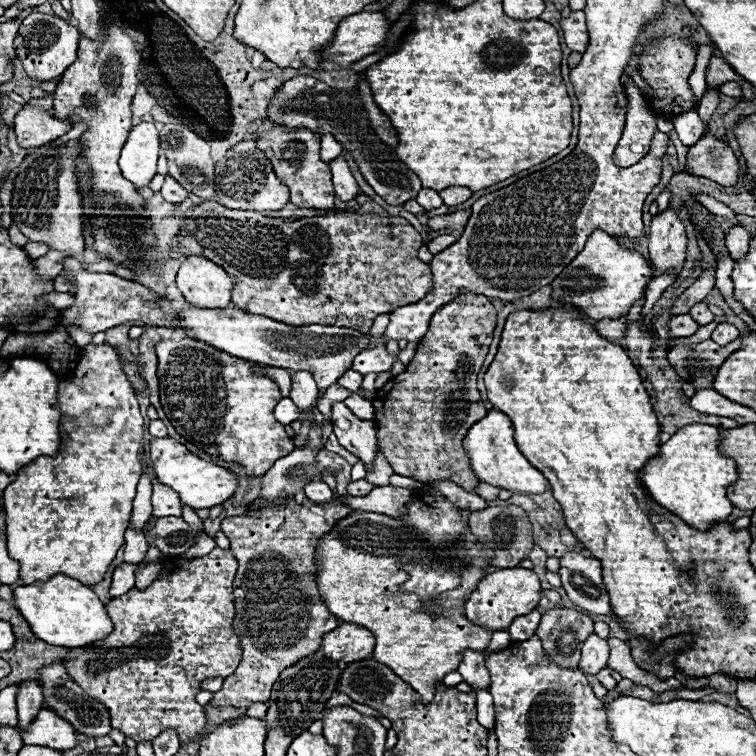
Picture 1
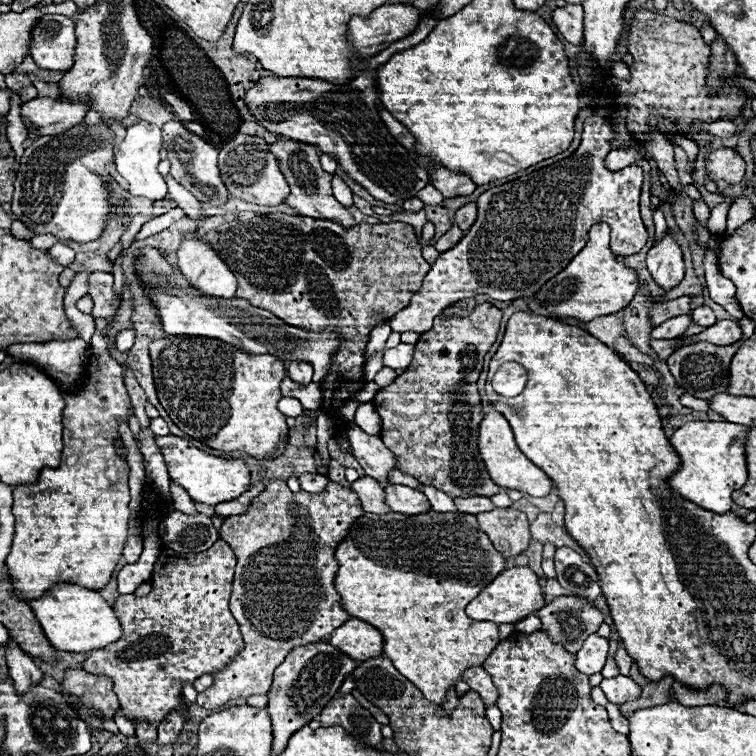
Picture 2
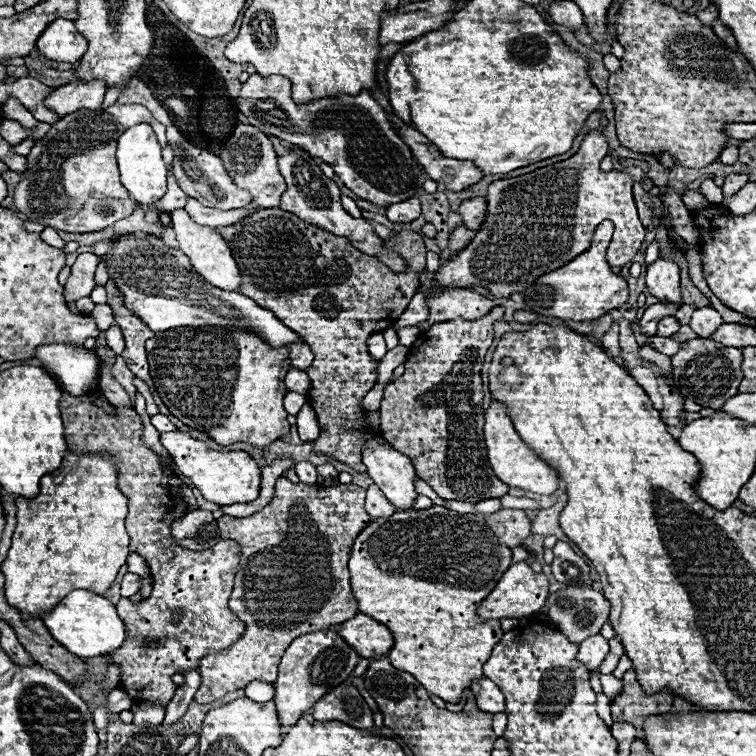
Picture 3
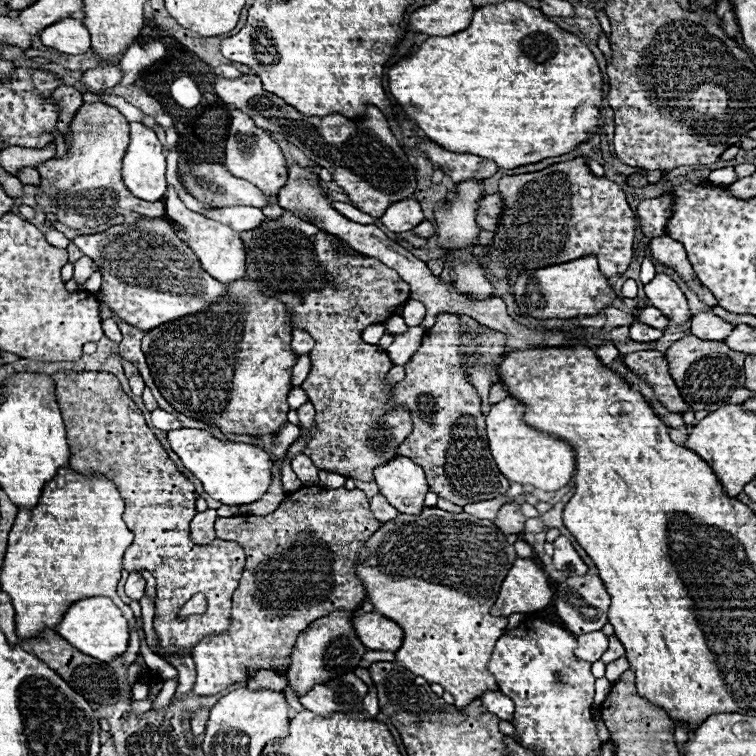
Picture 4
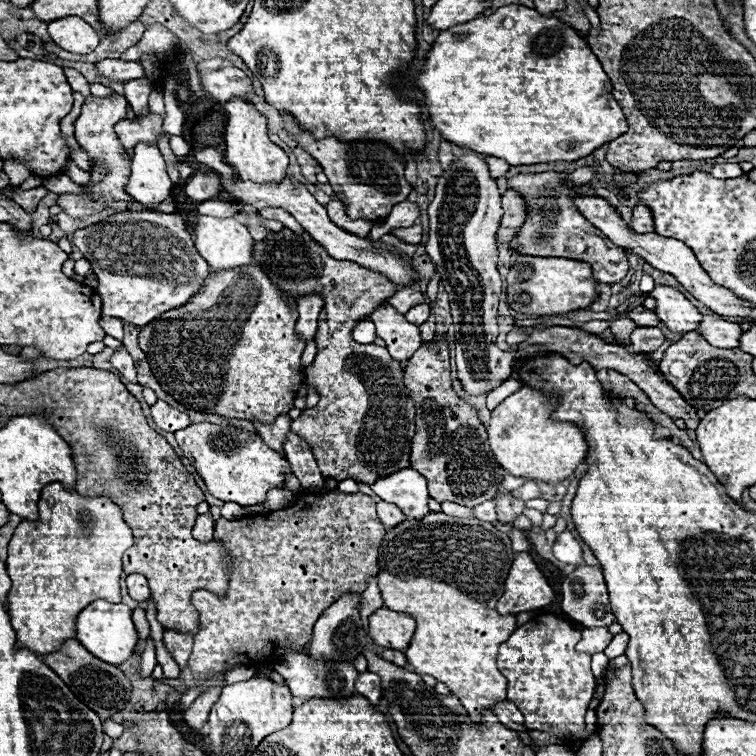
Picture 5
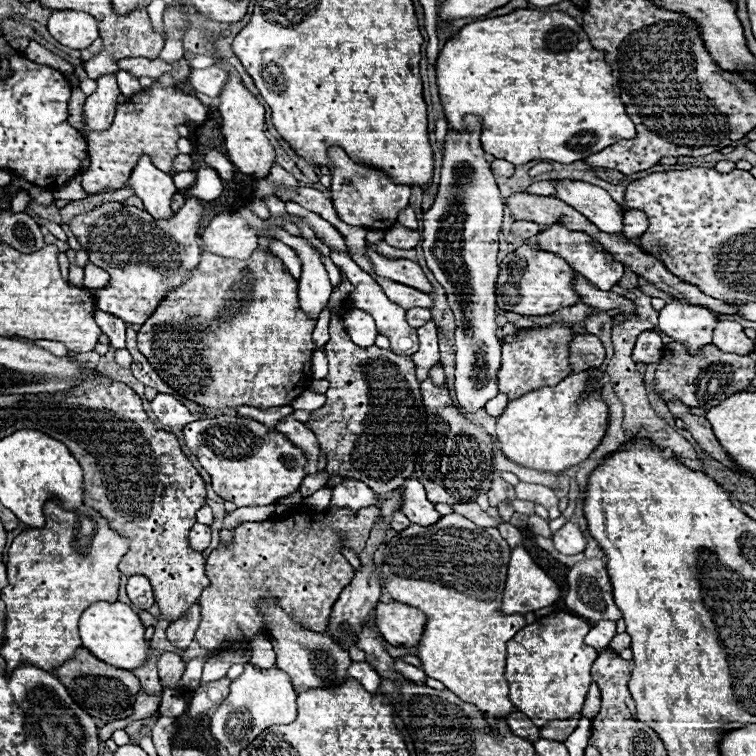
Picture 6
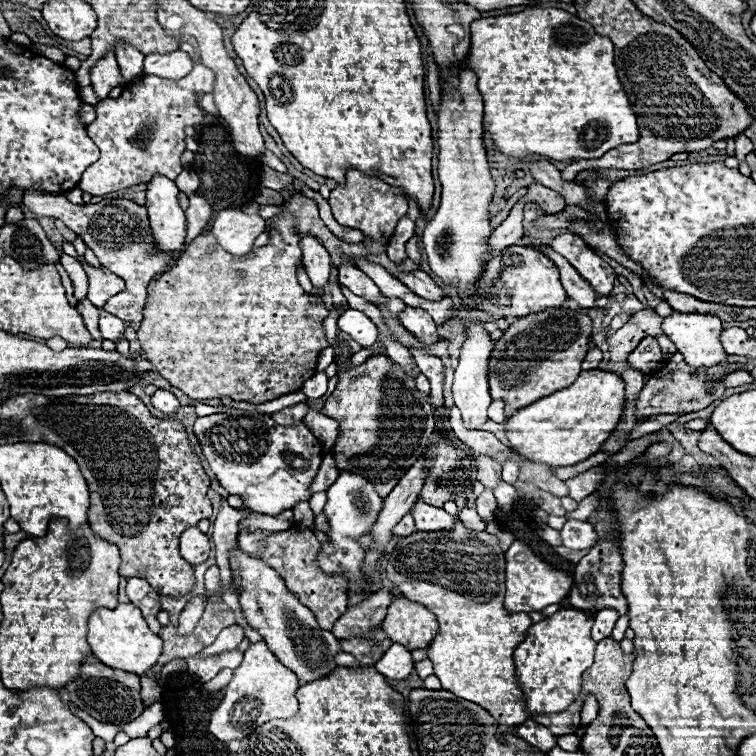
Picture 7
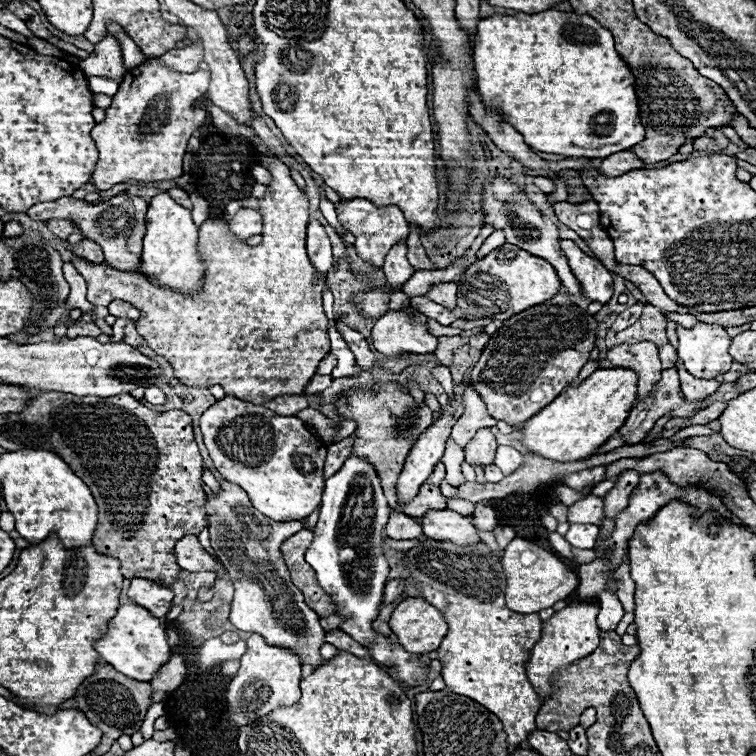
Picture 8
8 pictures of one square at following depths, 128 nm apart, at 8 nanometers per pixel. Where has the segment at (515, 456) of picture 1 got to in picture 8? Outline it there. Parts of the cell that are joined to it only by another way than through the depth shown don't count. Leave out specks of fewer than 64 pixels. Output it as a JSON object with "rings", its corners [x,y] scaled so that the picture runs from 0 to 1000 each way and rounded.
{"rings":[[[812,484],[812,487],[791,487],[783,492],[765,513],[751,513],[749,519],[738,521],[722,540],[717,540],[712,548],[706,548],[690,569],[690,585],[701,593],[701,598],[714,601],[720,606],[735,608],[735,611],[762,611],[767,606],[775,606],[788,598],[788,590],[796,590],[831,553],[831,545],[836,542],[841,532],[841,513],[844,513],[844,495],[836,487]]]}

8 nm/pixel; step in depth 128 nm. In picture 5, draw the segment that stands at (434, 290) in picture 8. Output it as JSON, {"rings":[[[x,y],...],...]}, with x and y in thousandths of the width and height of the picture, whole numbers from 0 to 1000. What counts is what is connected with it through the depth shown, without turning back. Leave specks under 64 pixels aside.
{"rings":[[[376,233],[370,241],[349,241],[349,243],[341,243],[341,241],[315,241],[315,243],[307,243],[307,238],[294,238],[294,249],[299,254],[304,254],[315,267],[323,267],[323,270],[333,270],[336,275],[349,275],[349,272],[360,272],[360,275],[373,275],[378,280],[384,280],[397,296],[399,302],[423,323],[429,325],[429,331],[444,341],[444,344],[466,344],[471,349],[476,349],[479,354],[487,354],[492,360],[500,360],[505,365],[513,365],[513,370],[519,370],[521,376],[534,376],[534,378],[542,378],[545,373],[550,373],[553,362],[545,357],[545,349],[540,349],[534,341],[524,339],[524,336],[516,336],[511,331],[500,331],[492,325],[489,317],[484,315],[474,315],[463,307],[455,307],[452,302],[447,302],[431,283],[431,275],[426,270],[421,270],[415,265],[415,259],[405,251],[405,246],[399,241],[394,241],[389,233]]]}

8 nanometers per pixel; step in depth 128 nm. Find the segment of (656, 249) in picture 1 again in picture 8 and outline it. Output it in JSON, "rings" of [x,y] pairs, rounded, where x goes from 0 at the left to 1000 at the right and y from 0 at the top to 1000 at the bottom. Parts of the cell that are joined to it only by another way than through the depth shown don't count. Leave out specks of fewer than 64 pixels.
{"rings":[[[923,429],[918,434],[894,434],[897,468],[913,495],[921,500],[950,500],[963,492],[968,474],[963,468],[968,447],[955,431]]]}

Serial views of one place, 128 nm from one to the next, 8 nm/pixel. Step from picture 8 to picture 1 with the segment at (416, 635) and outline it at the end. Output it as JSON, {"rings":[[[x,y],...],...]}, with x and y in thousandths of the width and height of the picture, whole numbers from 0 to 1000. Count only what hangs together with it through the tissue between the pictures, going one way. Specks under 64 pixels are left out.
{"rings":[[[452,823],[447,831],[426,844],[429,865],[439,873],[450,873],[458,878],[487,870],[495,862],[495,854],[497,844],[489,833],[460,823]]]}

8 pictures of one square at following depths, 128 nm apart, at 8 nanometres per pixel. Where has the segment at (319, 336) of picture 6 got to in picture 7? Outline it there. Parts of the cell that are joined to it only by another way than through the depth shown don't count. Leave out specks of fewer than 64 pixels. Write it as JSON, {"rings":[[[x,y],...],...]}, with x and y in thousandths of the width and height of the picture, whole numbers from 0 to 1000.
{"rings":[[[437,407],[437,415],[434,415],[434,421],[429,423],[431,447],[434,447],[434,452],[437,452],[437,455],[442,455],[442,447],[444,447],[444,439],[447,439],[444,423],[447,423],[447,410],[444,410],[444,407]]]}

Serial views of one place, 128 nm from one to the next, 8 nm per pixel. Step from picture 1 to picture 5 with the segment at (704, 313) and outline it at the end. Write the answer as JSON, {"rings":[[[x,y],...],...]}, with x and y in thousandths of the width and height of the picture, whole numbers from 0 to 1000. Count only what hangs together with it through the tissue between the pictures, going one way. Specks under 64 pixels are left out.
{"rings":[[[950,415],[931,418],[926,429],[926,439],[947,460],[976,460],[979,458],[981,434],[974,426],[963,426],[952,421]]]}

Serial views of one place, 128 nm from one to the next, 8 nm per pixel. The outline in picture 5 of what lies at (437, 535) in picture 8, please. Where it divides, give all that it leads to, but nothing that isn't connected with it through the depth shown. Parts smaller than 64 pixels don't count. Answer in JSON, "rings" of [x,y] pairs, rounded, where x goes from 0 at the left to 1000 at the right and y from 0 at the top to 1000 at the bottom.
{"rings":[[[534,619],[521,630],[497,635],[492,640],[492,648],[508,664],[524,667],[537,680],[537,685],[558,688],[569,677],[563,635],[545,619]]]}

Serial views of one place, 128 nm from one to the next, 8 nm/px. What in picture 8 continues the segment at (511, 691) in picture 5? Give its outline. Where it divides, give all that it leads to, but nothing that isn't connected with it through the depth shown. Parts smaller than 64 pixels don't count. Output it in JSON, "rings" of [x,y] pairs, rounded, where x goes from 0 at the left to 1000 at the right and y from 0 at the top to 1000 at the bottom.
{"rings":[[[759,796],[738,810],[733,810],[733,815],[728,820],[720,823],[717,828],[717,844],[712,847],[712,852],[704,857],[704,868],[696,878],[696,889],[698,889],[698,897],[706,907],[706,913],[714,918],[717,926],[722,926],[728,918],[730,918],[730,902],[728,902],[728,894],[749,881],[749,878],[757,878],[757,873],[767,873],[767,868],[778,868],[778,862],[786,862],[788,860],[788,852],[791,852],[791,839],[794,839],[794,831],[788,825],[788,815],[791,815],[791,796]]]}

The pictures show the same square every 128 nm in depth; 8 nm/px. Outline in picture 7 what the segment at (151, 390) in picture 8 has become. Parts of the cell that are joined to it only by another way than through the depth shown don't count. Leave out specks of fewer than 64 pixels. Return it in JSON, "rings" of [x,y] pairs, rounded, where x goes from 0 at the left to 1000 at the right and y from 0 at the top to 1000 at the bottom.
{"rings":[[[206,516],[201,521],[201,534],[204,534],[204,540],[209,540],[209,542],[214,542],[220,548],[228,548],[228,545],[233,545],[238,540],[238,532],[222,516]]]}

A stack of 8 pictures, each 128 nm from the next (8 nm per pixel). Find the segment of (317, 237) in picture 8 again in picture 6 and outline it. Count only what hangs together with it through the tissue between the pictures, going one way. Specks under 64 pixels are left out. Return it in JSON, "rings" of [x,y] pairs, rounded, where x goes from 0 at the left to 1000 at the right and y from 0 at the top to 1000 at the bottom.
{"rings":[[[360,302],[357,315],[373,317],[376,323],[386,325],[394,333],[399,344],[399,365],[394,370],[397,405],[402,413],[407,413],[407,418],[421,421],[421,415],[434,402],[434,394],[439,389],[439,376],[434,370],[434,362],[421,331],[405,315],[386,312],[373,302]]]}

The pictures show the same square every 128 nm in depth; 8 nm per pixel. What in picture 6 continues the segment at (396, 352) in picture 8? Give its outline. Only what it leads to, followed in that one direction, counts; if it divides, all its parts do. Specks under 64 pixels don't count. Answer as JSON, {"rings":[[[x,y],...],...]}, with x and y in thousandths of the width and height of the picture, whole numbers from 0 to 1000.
{"rings":[[[542,407],[542,410],[537,410],[537,426],[545,434],[558,434],[569,421],[571,421],[571,415],[569,415],[566,407]]]}

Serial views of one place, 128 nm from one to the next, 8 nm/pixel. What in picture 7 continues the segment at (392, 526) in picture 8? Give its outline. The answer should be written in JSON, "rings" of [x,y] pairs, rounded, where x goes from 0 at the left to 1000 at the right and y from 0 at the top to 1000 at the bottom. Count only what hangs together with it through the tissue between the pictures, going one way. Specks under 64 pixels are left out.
{"rings":[[[537,680],[521,698],[519,698],[519,706],[521,709],[540,709],[540,706],[548,706],[550,704],[550,696],[548,696],[548,685],[542,680]]]}

